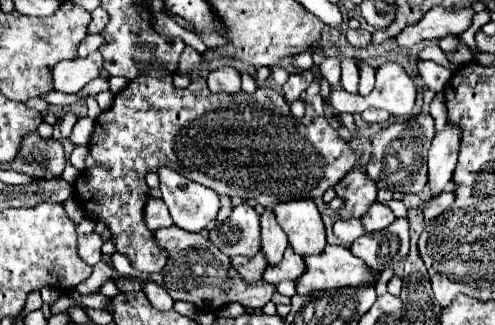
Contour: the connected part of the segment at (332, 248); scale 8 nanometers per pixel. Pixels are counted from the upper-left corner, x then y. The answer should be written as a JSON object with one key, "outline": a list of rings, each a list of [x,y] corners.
{"outline":[[[326,245],[322,253],[304,257],[304,263],[306,273],[296,281],[298,295],[308,295],[322,289],[358,287],[376,279],[364,261],[354,257],[352,251],[342,245]]]}

